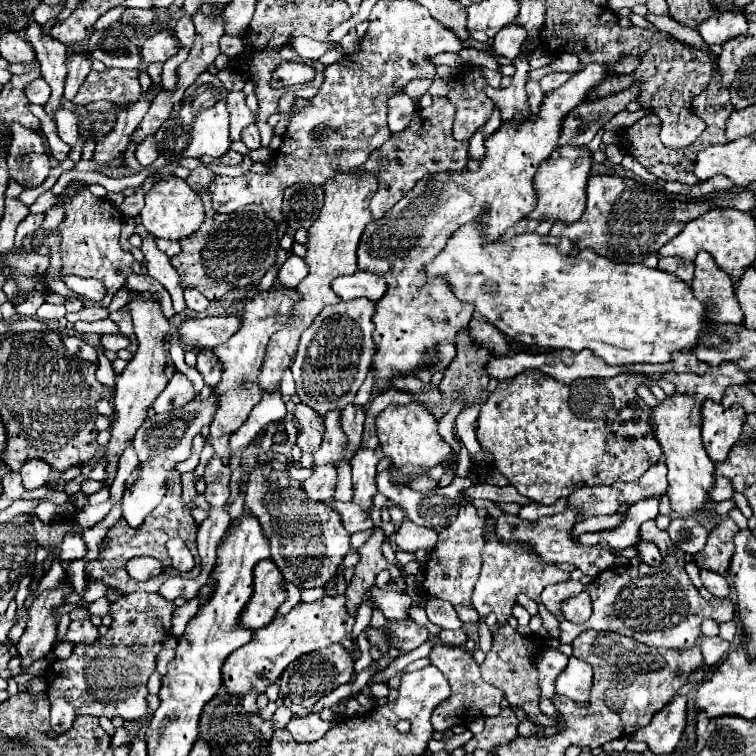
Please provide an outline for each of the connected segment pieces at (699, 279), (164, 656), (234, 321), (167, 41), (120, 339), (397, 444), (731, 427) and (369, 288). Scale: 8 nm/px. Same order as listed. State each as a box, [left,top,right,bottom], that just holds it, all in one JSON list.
[[692,252,744,324],[157,648,175,675],[178,314,240,348],[142,28,176,62],[100,334,130,352],[376,402,452,484],[700,400,746,462],[332,272,388,302]]

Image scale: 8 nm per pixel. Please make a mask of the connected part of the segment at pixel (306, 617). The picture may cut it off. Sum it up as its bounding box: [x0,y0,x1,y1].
[224,596,356,694]

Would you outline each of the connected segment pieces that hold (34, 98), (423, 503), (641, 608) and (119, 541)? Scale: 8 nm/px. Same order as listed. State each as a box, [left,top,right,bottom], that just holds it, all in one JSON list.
[[26,78,50,106],[376,470,472,532],[542,520,734,648],[86,480,200,594]]

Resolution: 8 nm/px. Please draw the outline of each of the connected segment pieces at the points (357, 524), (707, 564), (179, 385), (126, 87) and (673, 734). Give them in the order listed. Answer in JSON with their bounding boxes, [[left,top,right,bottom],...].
[[330,500,374,534],[694,518,738,576],[152,370,196,412],[74,70,140,108],[632,696,686,754]]

